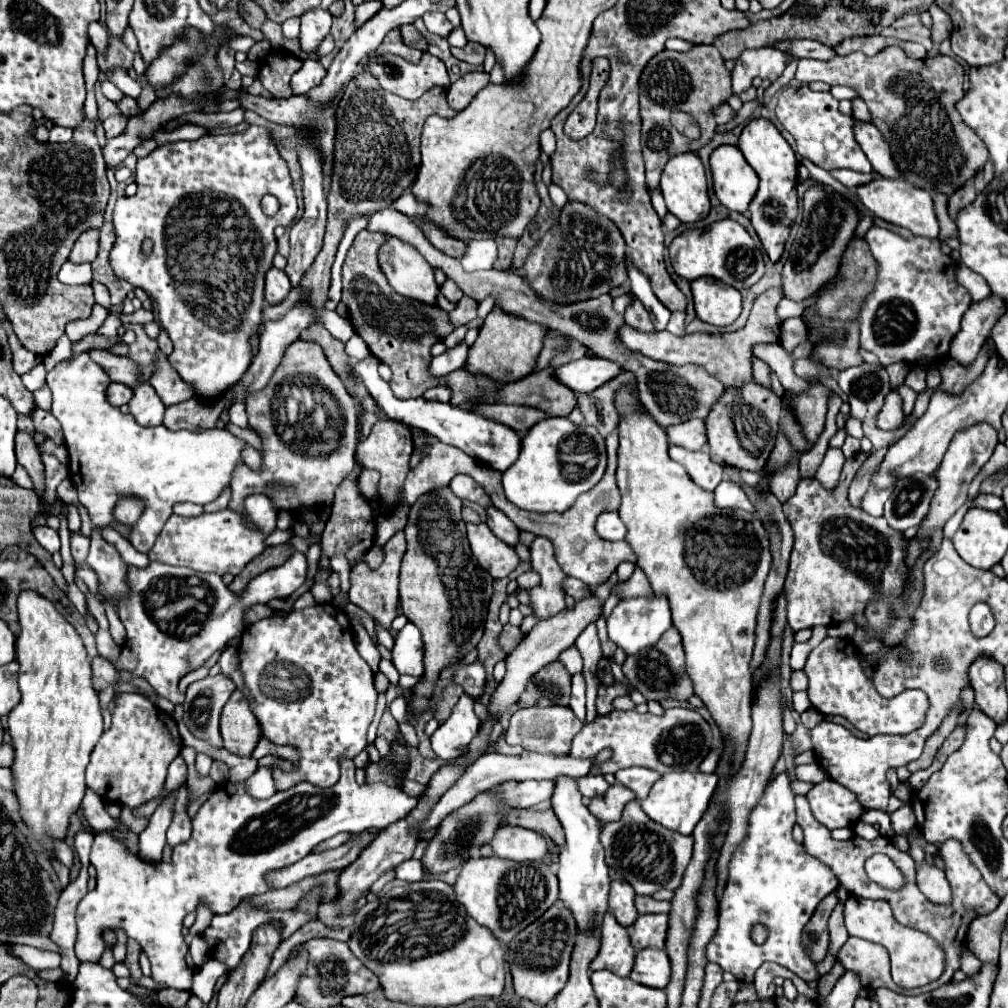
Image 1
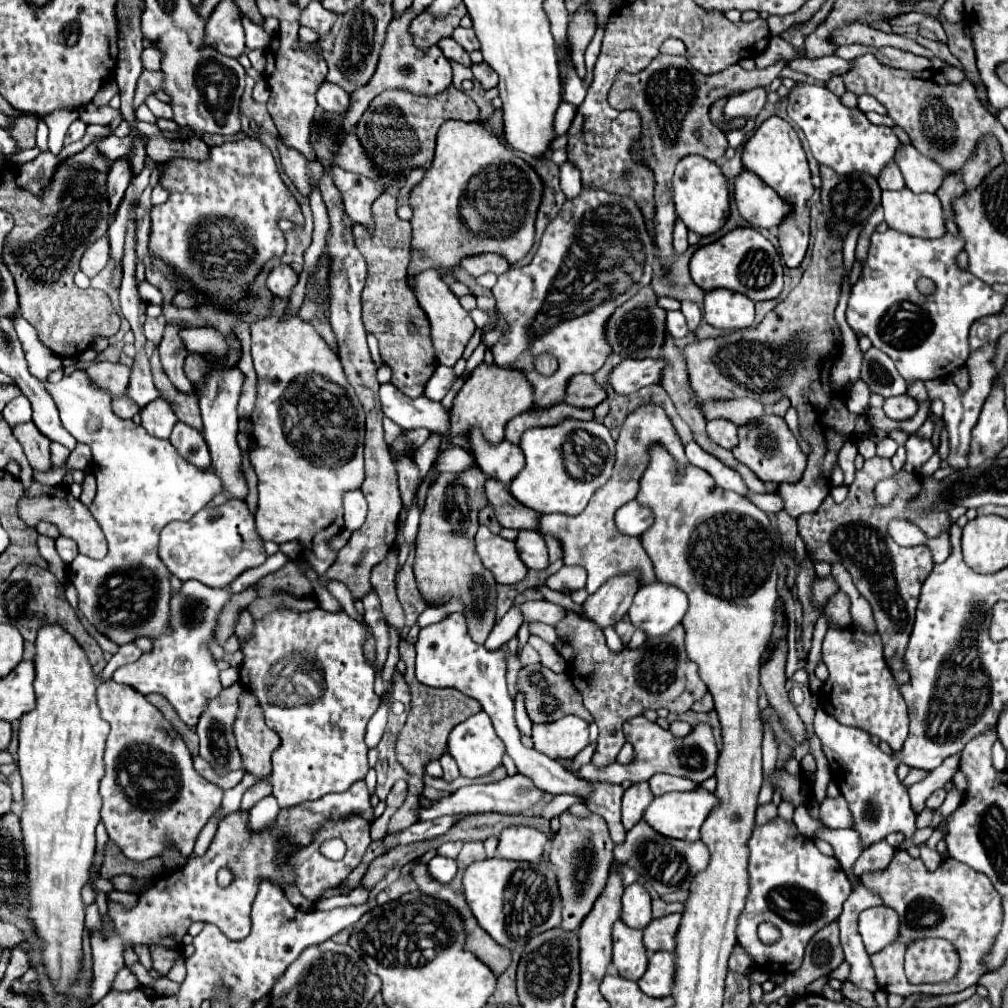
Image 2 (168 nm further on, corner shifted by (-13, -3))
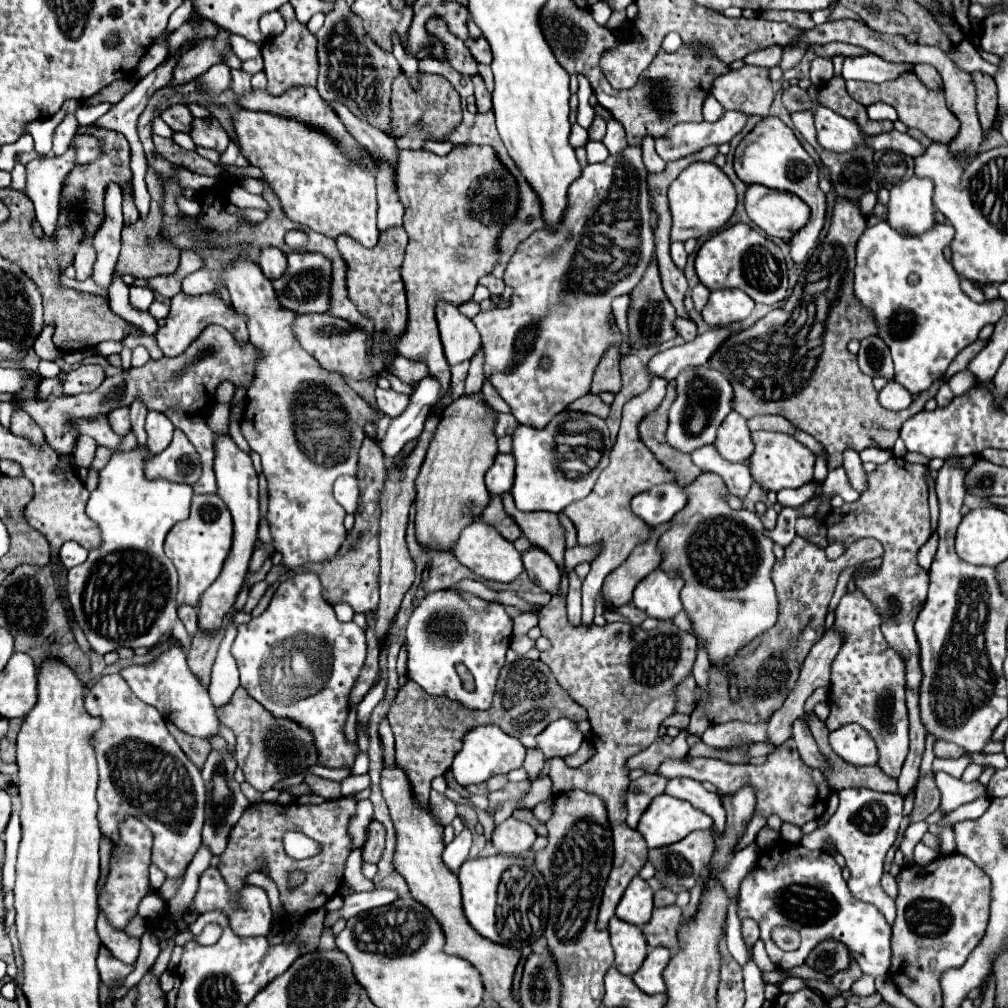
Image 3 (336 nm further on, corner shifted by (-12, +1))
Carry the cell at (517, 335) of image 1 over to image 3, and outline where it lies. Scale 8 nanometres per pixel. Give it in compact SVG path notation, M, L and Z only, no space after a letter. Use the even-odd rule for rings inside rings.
M483 394L461 396L443 410L427 458L415 480L417 536L421 536L421 540L437 540L437 544L445 544L445 548L451 550L461 534L461 528L471 524L471 520L461 520L461 508L465 508L467 502L473 502L473 508L483 512L483 508L489 504L491 496L485 488L483 476L487 468L493 466L497 456L497 438L493 434L493 426L495 410L485 404Z

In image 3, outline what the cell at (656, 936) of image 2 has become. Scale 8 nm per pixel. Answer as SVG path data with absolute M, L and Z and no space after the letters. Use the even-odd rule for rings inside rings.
M665 906L653 908L653 918L641 930L651 948L665 946L671 952L677 952L681 924L683 924L683 910L679 906Z

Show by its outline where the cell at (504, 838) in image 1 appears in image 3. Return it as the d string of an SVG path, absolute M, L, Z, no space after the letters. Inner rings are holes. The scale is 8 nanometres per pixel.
M507 818L499 826L495 826L491 842L501 854L519 854L531 850L535 842L535 830L515 818Z

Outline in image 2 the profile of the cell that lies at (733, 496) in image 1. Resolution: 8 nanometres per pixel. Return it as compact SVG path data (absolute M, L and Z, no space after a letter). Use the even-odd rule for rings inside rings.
M748 494L746 496L754 506L758 506L760 510L764 510L766 514L774 514L778 512L784 504L782 504L782 498L778 494Z

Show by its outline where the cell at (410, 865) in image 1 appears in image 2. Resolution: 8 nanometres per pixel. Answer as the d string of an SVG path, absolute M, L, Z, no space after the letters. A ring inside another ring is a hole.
M434 856L428 862L428 872L436 882L450 882L456 876L456 860L452 858L444 858L444 856Z

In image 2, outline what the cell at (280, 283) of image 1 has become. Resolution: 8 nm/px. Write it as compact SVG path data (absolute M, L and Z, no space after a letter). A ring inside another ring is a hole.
M276 264L268 276L268 288L274 296L286 300L292 294L292 288L298 284L298 274L288 264Z

